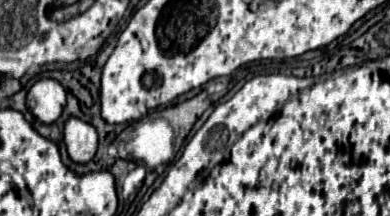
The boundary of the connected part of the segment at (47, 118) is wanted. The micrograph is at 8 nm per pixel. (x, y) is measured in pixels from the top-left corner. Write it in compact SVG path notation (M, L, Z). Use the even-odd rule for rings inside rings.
M41 78L29 88L27 108L37 120L45 124L55 122L61 116L63 106L65 106L65 88L57 80Z

